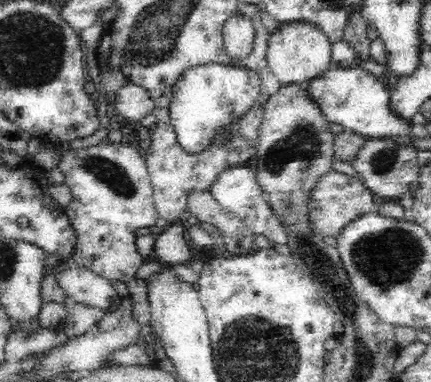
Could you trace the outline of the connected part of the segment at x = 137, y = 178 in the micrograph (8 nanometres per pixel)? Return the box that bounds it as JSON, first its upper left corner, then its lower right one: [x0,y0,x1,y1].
[57,138,161,283]

